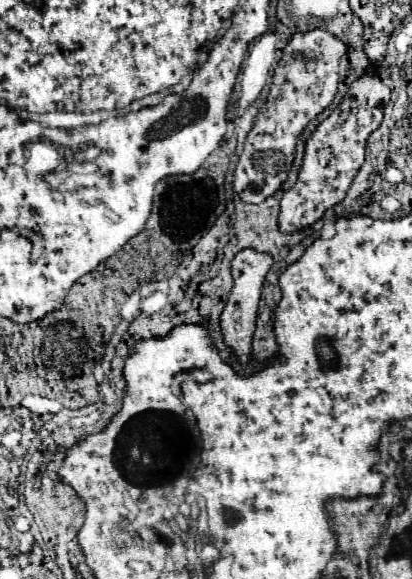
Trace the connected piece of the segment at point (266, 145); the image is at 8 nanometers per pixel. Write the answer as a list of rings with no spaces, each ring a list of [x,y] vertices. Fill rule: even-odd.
[[[317,30],[297,32],[287,42],[275,68],[267,102],[259,110],[255,126],[245,140],[245,156],[241,156],[237,162],[233,188],[247,204],[259,204],[279,190],[279,186],[287,180],[287,172],[291,170],[297,136],[331,104],[337,92],[337,66],[329,66],[329,60],[321,58],[321,46],[325,44],[321,44],[317,34]],[[267,150],[277,150],[281,154],[269,154]]]

